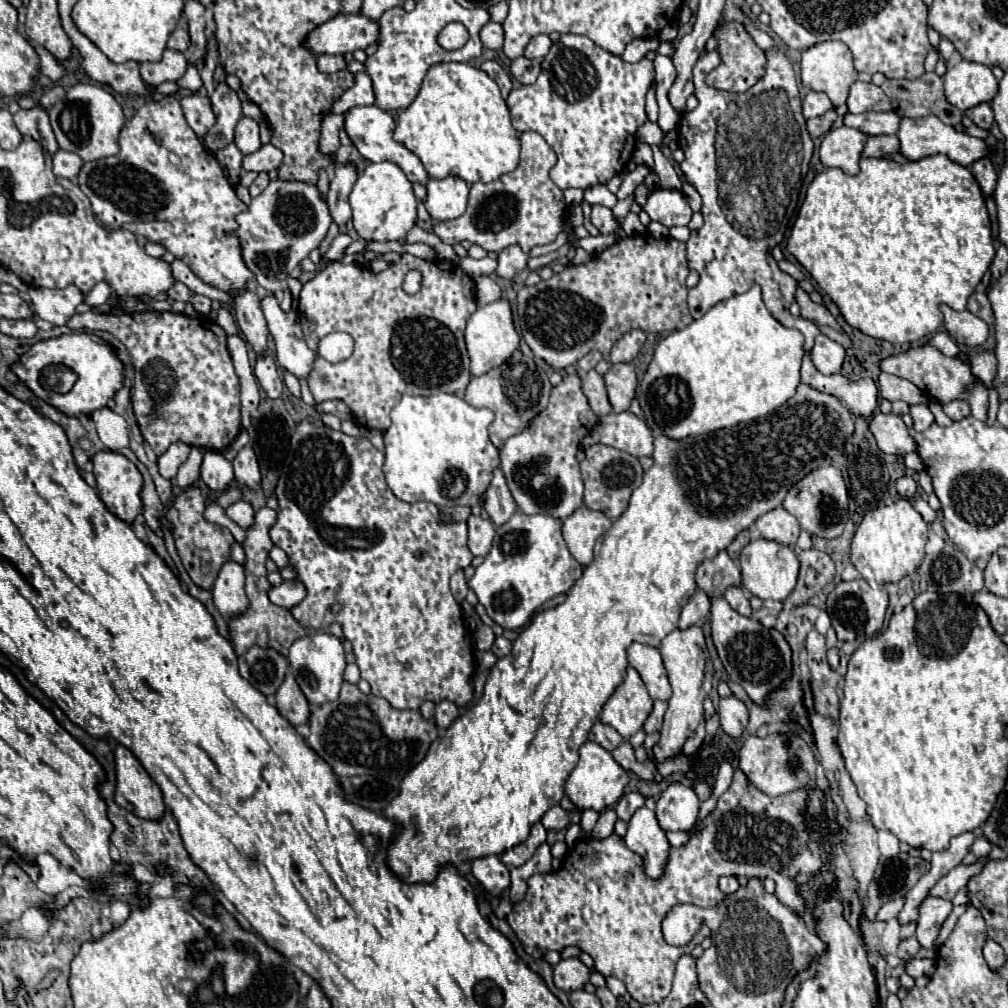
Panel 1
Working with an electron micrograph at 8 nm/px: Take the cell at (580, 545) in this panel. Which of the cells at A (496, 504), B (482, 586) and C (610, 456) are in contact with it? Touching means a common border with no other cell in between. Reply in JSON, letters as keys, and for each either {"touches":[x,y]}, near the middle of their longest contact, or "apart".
{"A":"apart","B":{"touches":[568,548]},"C":{"touches":[599,510]}}

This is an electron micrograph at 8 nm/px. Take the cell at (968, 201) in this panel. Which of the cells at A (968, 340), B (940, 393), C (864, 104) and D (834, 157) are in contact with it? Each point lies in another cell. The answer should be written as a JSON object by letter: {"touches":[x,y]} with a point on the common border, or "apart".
{"A":{"touches":[951,308]},"B":{"touches":[917,342]},"C":"apart","D":{"touches":[846,172]}}

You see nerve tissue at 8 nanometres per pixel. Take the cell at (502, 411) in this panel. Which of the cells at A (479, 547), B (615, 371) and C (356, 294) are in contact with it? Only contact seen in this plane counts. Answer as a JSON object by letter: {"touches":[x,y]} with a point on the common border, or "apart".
{"A":"apart","B":"apart","C":{"touches":[466,386]}}

